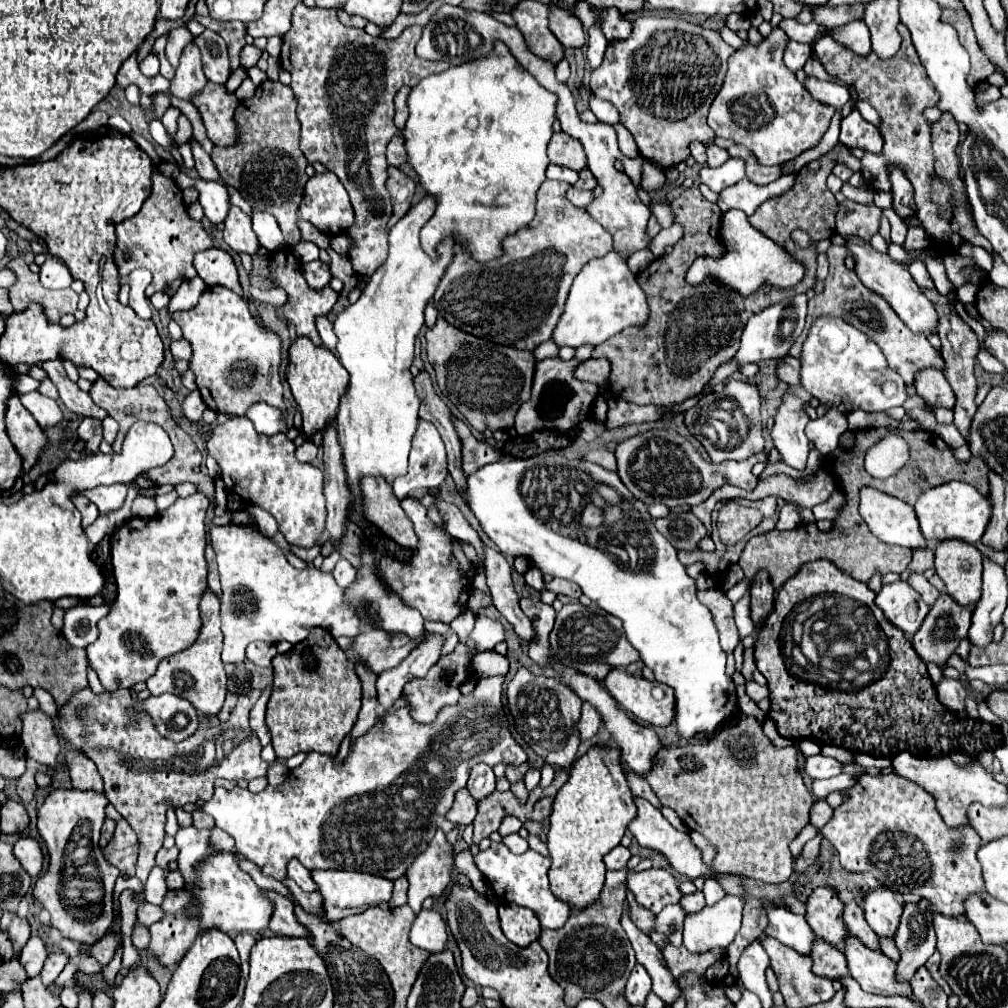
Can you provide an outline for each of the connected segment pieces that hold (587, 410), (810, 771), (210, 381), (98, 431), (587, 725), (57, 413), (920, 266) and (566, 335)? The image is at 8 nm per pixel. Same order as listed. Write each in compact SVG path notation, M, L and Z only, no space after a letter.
M544 359L536 365L534 385L532 385L532 397L518 409L516 415L516 433L518 435L530 435L540 429L558 429L558 431L572 431L576 425L590 417L592 413L592 401L598 395L598 385L580 381L574 377L576 365L580 365L580 359L562 361L562 359Z
M824 755L806 757L804 771L812 779L830 779L830 777L836 777L842 773L842 763L832 757L824 757Z
M222 285L206 287L200 301L192 309L178 311L172 319L182 327L184 339L192 345L194 355L190 369L196 375L196 385L204 403L212 411L244 415L248 407L260 401L266 401L282 411L286 409L278 375L280 339L256 323L250 315L248 303L242 297Z
M86 417L80 427L78 427L78 435L80 439L86 443L84 445L84 453L86 455L92 455L98 451L98 445L102 441L102 423L98 419L92 419L92 417Z
M584 703L584 707L582 707L582 717L580 717L580 723L578 723L580 737L582 737L582 739L594 737L600 725L602 725L602 717L600 717L600 713L596 711L596 707L590 705L590 703Z
M38 391L20 395L20 401L32 413L32 417L38 421L38 425L42 429L50 429L50 427L54 427L54 425L58 425L58 423L64 421L64 413L58 407L58 403L54 399L44 397Z
M921 261L912 263L908 267L908 271L910 271L910 274L912 275L915 283L918 286L924 288L934 287L934 283L931 277L929 276L925 265Z
M612 251L606 257L594 259L588 265L584 265L580 275L574 279L564 315L560 317L560 323L554 329L554 341L560 347L600 345L626 327L644 325L648 321L648 315L650 309L646 293L636 283L636 277L630 273L624 257Z

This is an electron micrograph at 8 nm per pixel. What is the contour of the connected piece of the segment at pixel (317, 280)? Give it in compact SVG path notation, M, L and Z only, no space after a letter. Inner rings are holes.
M320 259L318 261L310 261L310 263L304 263L300 267L300 271L302 271L304 279L308 281L308 285L310 287L316 287L316 289L326 287L330 283L330 279L332 279L330 267L326 263L322 263Z

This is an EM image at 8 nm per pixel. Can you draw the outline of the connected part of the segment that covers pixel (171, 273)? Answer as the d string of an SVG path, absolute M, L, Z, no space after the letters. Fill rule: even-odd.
M154 171L152 175L152 195L134 217L116 225L116 235L118 243L114 259L120 275L130 275L138 267L148 269L152 273L152 283L146 287L148 297L152 297L156 291L162 291L174 279L196 277L196 269L192 265L194 255L212 247L210 233L202 227L200 221L190 219L176 181L162 175L160 171Z

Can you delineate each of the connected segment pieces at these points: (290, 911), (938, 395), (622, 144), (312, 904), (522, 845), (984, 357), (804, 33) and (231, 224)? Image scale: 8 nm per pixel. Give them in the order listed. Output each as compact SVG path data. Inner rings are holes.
M262 891L270 901L274 901L276 909L270 921L270 931L274 931L276 935L290 935L290 937L308 937L308 929L304 929L304 925L300 925L300 921L296 921L294 915L294 903L290 899L278 897L276 893L270 891Z
M924 369L916 375L916 391L918 395L932 407L954 409L956 397L946 377L938 369Z
M620 123L612 125L617 133L618 146L623 155L634 159L639 155L632 134Z
M286 879L284 885L292 891L294 899L308 911L308 913L320 913L320 905L324 905L324 897L320 897L320 893L304 893L292 879Z
M518 833L504 837L504 845L506 845L514 855L520 855L520 853L528 851L528 841L526 841L526 839L522 839Z
M985 349L979 351L977 360L981 364L981 367L987 372L1003 373L1006 371L1005 366Z
M783 19L779 25L790 39L800 43L813 44L818 35L818 24L815 21L811 21L808 24L800 24L796 19Z
M230 207L228 219L224 221L224 241L236 251L236 253L248 253L248 255L258 255L260 251L260 241L252 229L252 221L246 213L242 213L238 207Z

